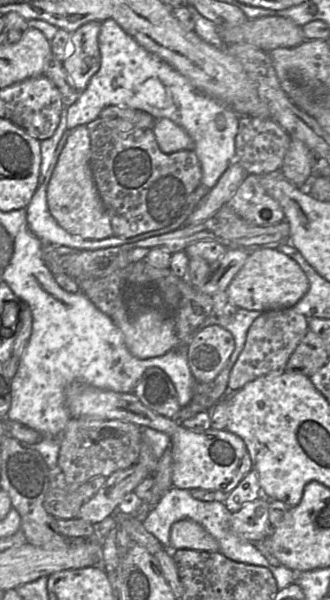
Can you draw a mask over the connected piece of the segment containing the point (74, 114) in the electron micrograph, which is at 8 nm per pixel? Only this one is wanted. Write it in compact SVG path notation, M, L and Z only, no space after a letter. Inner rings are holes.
M114 20L101 22L98 44L100 68L80 92L77 101L67 108L67 129L87 125L108 106L143 111L155 119L168 118L185 129L191 137L192 150L202 168L201 184L212 189L228 166L236 160L235 139L240 116L223 101L198 91L171 65L140 46ZM220 114L225 118L223 129L219 129L216 124Z

